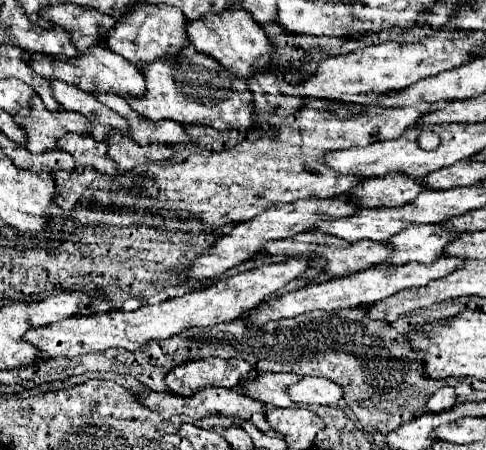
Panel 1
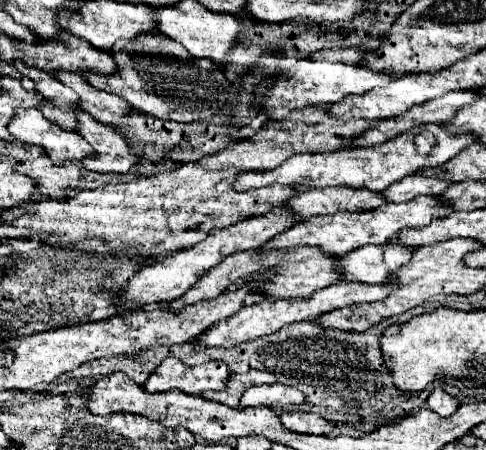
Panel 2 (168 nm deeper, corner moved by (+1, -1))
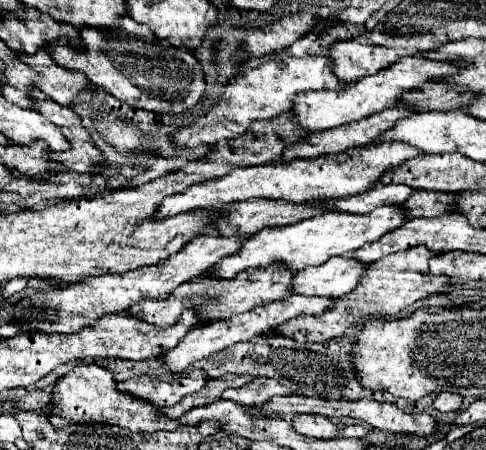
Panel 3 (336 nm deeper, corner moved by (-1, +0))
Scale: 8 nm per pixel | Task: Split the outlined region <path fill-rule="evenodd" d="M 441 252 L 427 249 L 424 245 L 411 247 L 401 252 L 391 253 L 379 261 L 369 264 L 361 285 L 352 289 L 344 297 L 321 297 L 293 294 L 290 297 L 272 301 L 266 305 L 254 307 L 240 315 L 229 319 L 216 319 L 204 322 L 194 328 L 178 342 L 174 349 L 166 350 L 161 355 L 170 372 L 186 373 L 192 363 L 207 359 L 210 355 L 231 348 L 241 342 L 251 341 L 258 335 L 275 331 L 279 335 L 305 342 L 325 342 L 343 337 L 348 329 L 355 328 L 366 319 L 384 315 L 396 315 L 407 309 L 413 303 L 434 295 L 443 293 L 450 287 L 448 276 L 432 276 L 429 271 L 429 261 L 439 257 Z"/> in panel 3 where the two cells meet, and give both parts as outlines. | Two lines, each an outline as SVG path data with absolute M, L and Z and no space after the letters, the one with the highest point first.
M418 245L382 257L379 261L369 264L365 276L362 277L361 285L352 289L344 297L337 298L334 306L327 309L326 312L316 316L302 314L286 321L286 324L278 326L274 331L279 335L289 336L299 343L325 342L343 337L344 333L352 327L355 330L358 329L359 324L366 319L396 315L420 299L435 293L442 294L445 288L450 287L450 278L448 276L432 276L429 271L430 259L440 255L441 252L435 252L427 249L424 245Z
M293 294L284 299L272 301L272 303L254 307L251 311L234 315L234 317L229 317L229 319L216 319L212 322L204 322L202 325L198 325L198 328L194 328L189 333L186 333L186 336L178 342L174 349L166 350L161 355L161 358L170 372L186 373L192 363L207 359L210 355L223 351L225 348L231 348L238 343L251 341L252 338L258 335L273 332L275 328L286 324L286 321L294 317L299 317L302 314L320 315L333 307L336 300L337 298L334 297Z

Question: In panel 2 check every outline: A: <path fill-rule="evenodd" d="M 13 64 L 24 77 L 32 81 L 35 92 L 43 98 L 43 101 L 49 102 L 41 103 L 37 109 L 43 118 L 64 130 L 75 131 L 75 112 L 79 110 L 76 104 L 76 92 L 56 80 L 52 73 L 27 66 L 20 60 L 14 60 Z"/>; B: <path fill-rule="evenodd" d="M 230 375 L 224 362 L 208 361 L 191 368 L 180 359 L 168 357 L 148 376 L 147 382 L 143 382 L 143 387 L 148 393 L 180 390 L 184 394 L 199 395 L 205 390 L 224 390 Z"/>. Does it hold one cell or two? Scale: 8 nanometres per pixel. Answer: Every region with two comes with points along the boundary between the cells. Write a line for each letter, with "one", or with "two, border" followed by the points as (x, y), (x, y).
A: one
B: one

